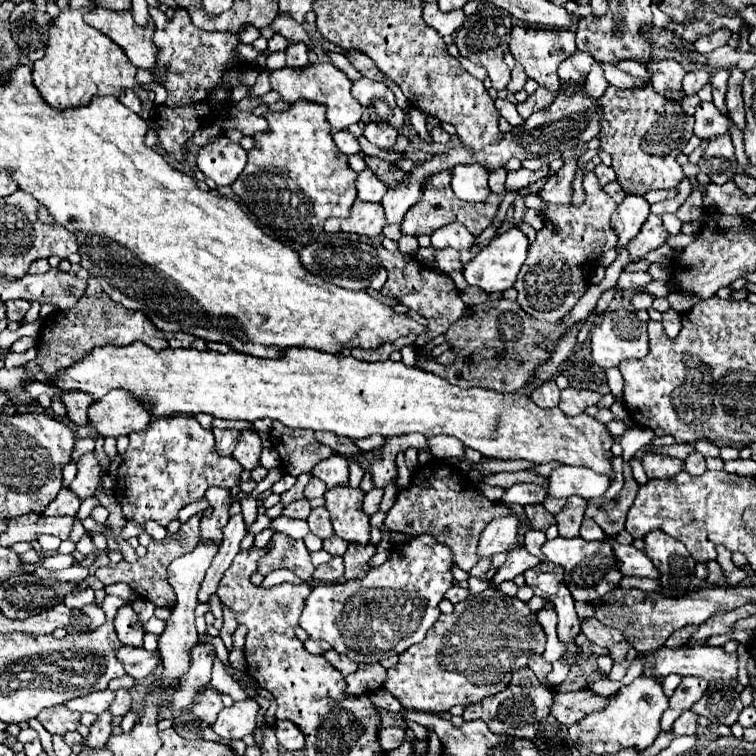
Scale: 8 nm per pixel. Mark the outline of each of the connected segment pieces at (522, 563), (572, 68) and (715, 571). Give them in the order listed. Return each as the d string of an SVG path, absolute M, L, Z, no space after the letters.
M525 548L513 550L511 554L507 554L507 562L495 572L495 576L491 578L489 584L491 584L493 588L497 588L501 582L513 580L515 576L523 574L523 572L529 570L529 568L535 568L537 564L539 564L539 560L537 560L533 554L529 554Z
M577 50L567 60L561 62L561 66L559 66L559 78L563 82L579 82L579 80L587 78L587 74L591 70L591 64L593 64L591 54Z
M709 562L707 566L709 566L709 584L713 584L713 586L723 586L723 584L727 584L727 582L725 582L725 576L723 576L723 572L721 572L721 566L719 566L717 562Z

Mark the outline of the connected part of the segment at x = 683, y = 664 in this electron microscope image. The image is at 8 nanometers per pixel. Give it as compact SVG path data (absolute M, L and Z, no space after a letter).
M663 646L663 650L657 650L655 654L641 654L645 658L645 670L643 676L669 676L669 674L679 674L679 676L699 676L705 678L707 682L715 682L715 680L735 680L737 678L737 652L729 654L725 652L723 646L713 648L713 646L699 646L699 648L689 648L689 646L681 646L677 650L669 650Z

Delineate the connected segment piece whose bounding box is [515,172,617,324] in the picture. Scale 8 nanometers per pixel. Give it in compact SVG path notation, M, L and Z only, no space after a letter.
M585 172L583 186L589 190L589 200L583 206L549 206L549 210L543 214L545 226L541 232L537 232L537 240L529 248L529 256L515 282L515 290L519 292L517 304L529 316L551 324L559 322L587 292L591 266L595 266L597 258L605 250L613 250L617 244L615 232L609 224L609 218L617 208L615 200L605 194L593 172Z

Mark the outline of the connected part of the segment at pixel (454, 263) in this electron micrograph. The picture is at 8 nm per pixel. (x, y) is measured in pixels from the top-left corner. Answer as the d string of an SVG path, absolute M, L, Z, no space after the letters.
M443 248L443 250L435 250L435 262L439 264L439 268L449 274L453 270L461 272L461 262L459 262L459 252L451 250L451 248Z

